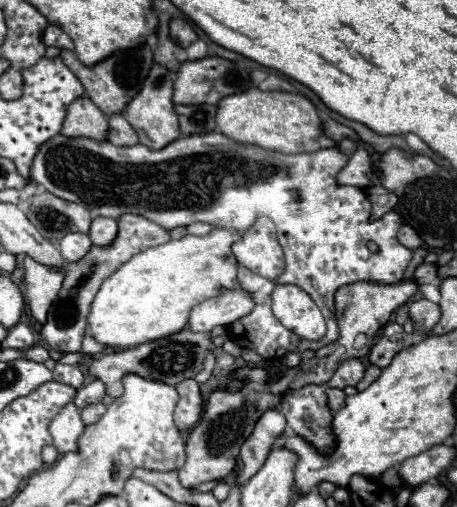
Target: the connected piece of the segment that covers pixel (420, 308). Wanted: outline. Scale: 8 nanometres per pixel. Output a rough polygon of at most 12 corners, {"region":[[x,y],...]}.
{"region":[[427,299],[411,303],[415,331],[429,335],[441,311]]}

